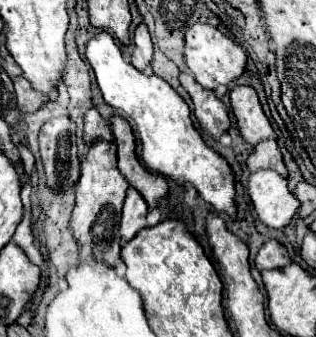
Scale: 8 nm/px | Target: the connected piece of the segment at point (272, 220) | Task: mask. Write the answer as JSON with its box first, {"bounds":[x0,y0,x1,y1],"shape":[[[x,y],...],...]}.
{"bounds":[246,169,300,229],"shape":[[[258,169],[250,173],[246,189],[258,219],[274,229],[286,227],[300,203],[288,191],[286,179],[270,169]]]}

